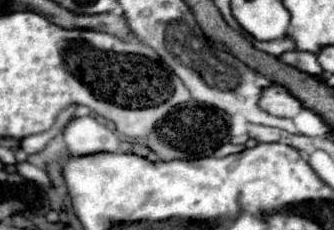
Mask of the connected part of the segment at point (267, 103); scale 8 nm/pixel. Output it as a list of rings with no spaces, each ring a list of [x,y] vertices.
[[[280,85],[266,87],[258,99],[258,105],[260,109],[276,117],[294,117],[304,109],[300,101],[296,101],[294,97],[288,97],[288,91],[280,89]]]

